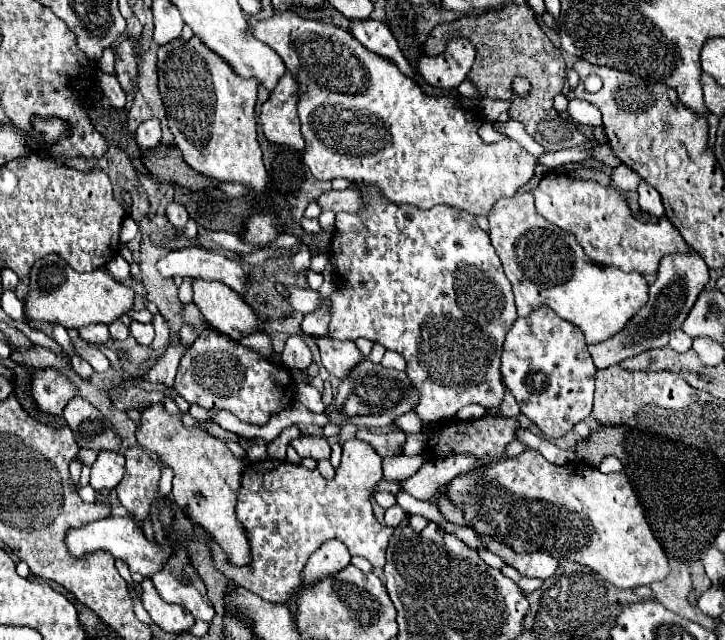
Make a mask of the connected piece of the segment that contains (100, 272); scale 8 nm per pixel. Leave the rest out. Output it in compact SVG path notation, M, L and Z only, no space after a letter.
M47 255L33 265L25 315L35 321L61 323L67 329L81 329L91 323L113 323L133 309L133 301L135 291L123 283L117 283L109 269L99 267L91 273L77 273L59 255Z

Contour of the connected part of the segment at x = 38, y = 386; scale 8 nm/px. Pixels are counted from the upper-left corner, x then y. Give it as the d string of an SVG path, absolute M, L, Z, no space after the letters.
M45 369L33 375L31 393L33 393L37 407L43 413L61 415L67 401L75 397L75 387L69 385L69 381L61 377L59 373L55 373L53 369Z

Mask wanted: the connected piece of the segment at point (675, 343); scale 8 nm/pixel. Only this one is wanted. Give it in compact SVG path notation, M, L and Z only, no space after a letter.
M681 329L673 331L673 335L671 335L671 339L669 339L669 347L675 349L675 351L679 351L679 353L689 351L689 349L691 349L691 343L693 343L693 339L689 339Z

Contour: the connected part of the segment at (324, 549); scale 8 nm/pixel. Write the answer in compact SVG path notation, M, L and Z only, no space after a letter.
M337 539L325 541L311 555L311 559L303 569L303 587L313 587L321 583L321 579L335 575L337 571L343 571L349 563L351 563L351 555L341 541Z

